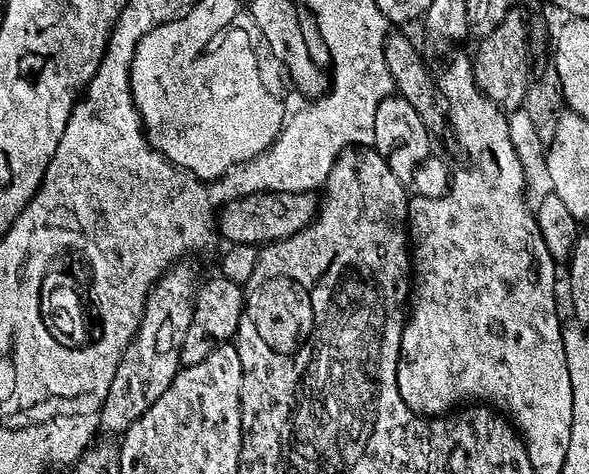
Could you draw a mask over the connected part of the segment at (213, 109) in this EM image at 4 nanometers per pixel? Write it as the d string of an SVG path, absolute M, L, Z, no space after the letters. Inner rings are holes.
M148 33L138 40L130 70L131 94L138 114L150 126L150 134L169 156L178 159L178 163L186 163L186 167L194 167L194 171L202 171L202 175L214 175L214 171L222 171L230 163L245 165L273 147L274 131L278 131L278 106L262 91L262 83L258 83L254 54L247 39L186 35L186 41L172 39L154 47L150 43Z

